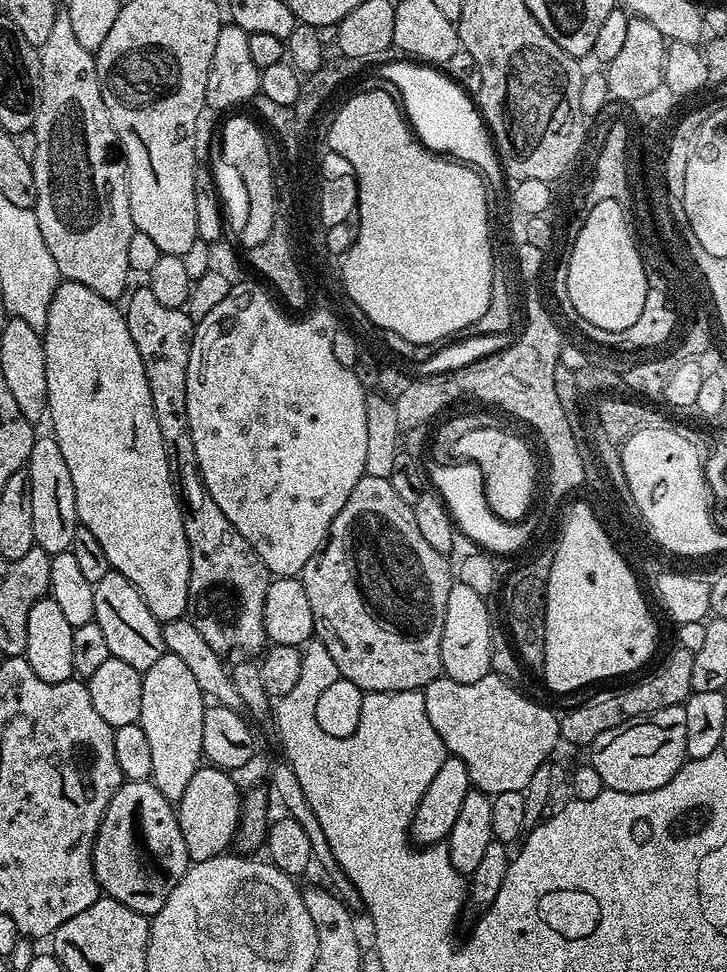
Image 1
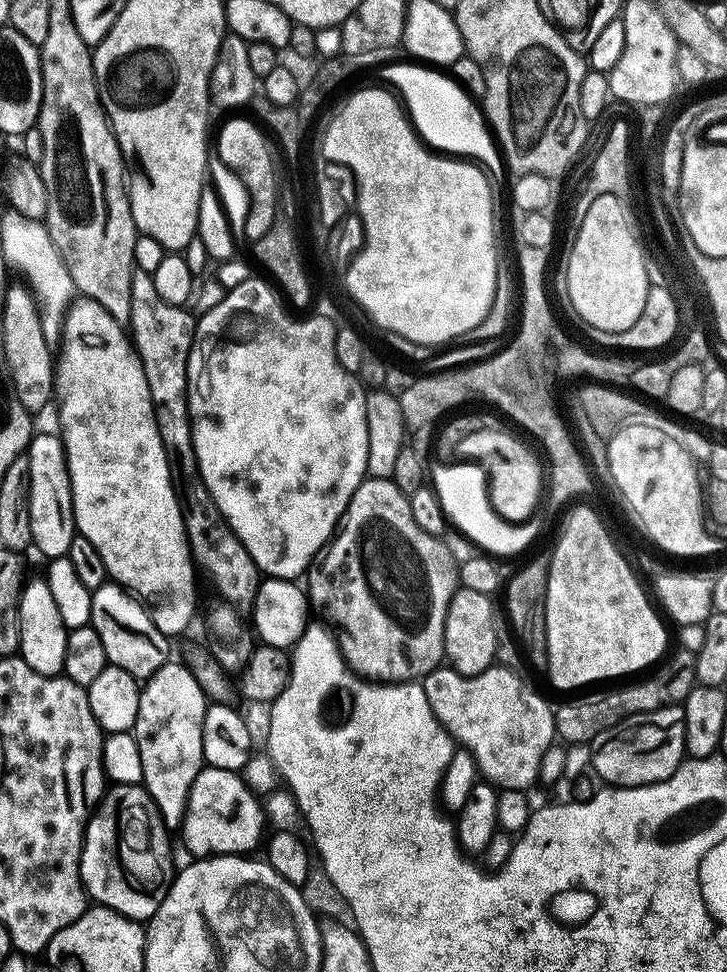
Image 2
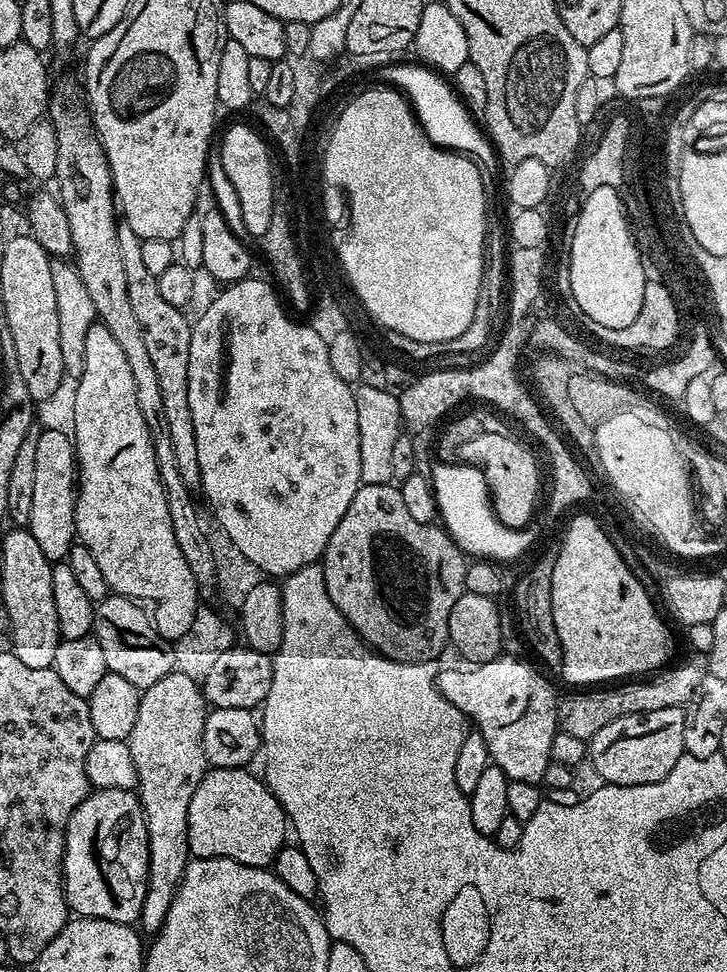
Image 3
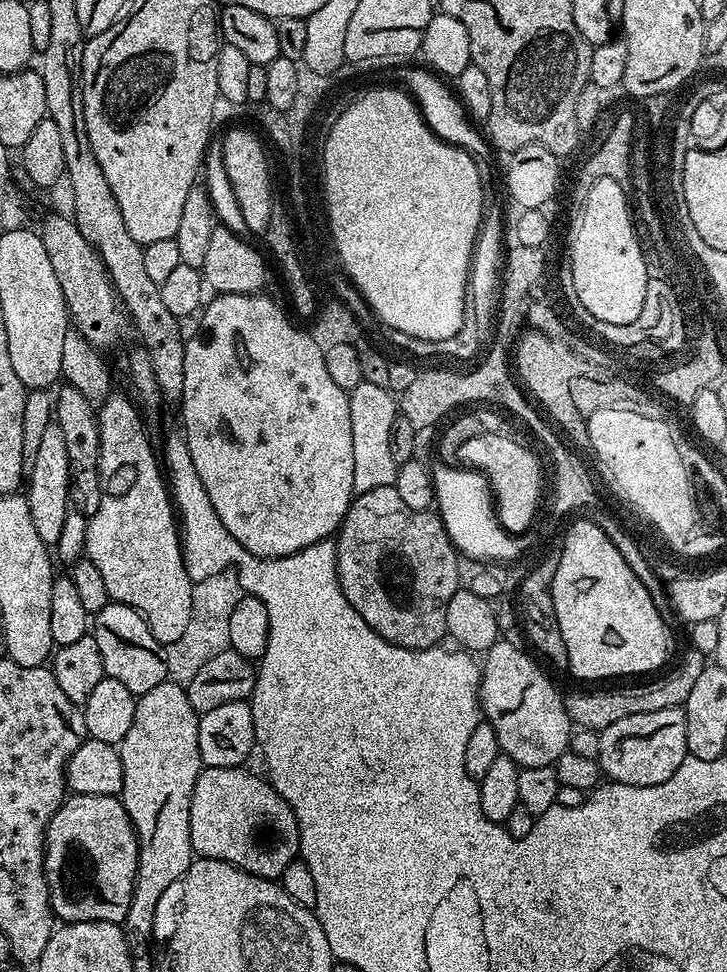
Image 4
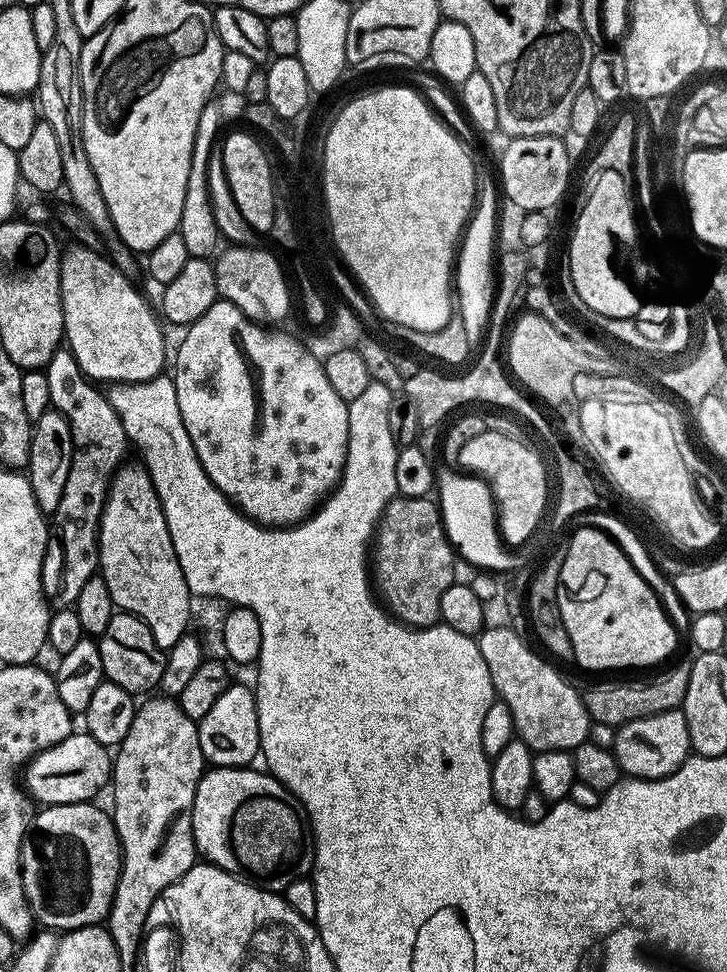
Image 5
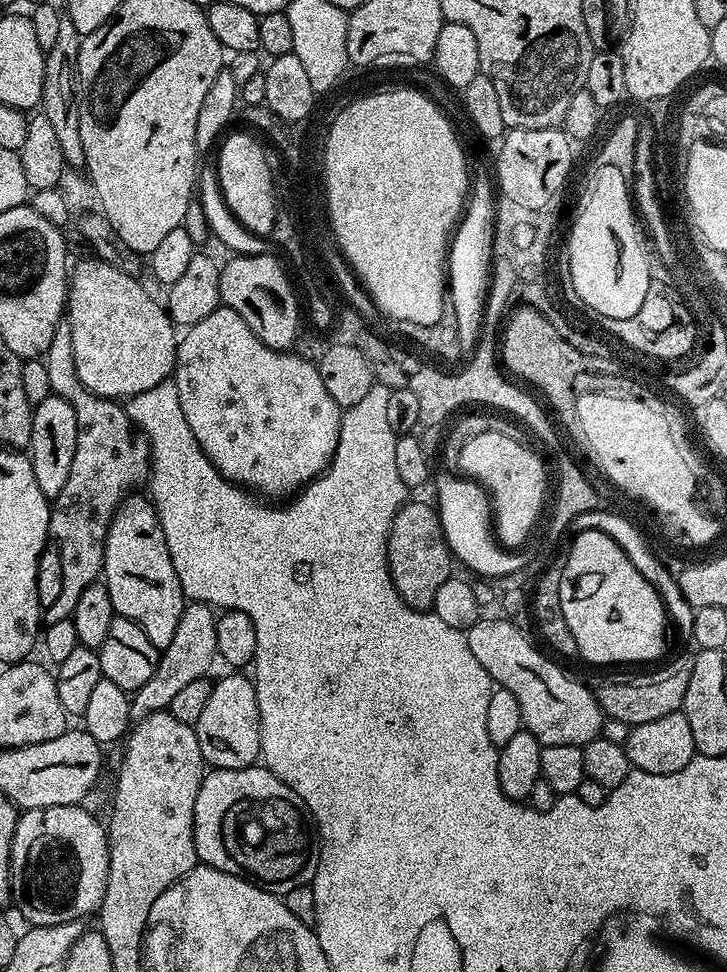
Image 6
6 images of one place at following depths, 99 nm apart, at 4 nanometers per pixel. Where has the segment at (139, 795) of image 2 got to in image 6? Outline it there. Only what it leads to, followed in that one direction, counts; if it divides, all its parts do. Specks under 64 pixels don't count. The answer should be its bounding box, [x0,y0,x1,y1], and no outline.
[10,804,110,928]

